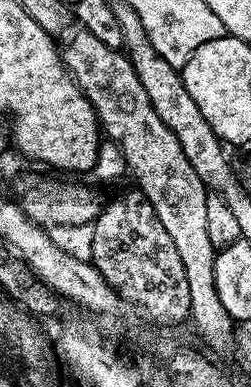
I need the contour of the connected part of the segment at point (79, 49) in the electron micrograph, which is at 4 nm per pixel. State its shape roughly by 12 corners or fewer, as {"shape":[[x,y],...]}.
{"shape":[[61,49],[104,136],[175,243],[191,325],[233,343],[217,305],[208,189],[128,56]]}

